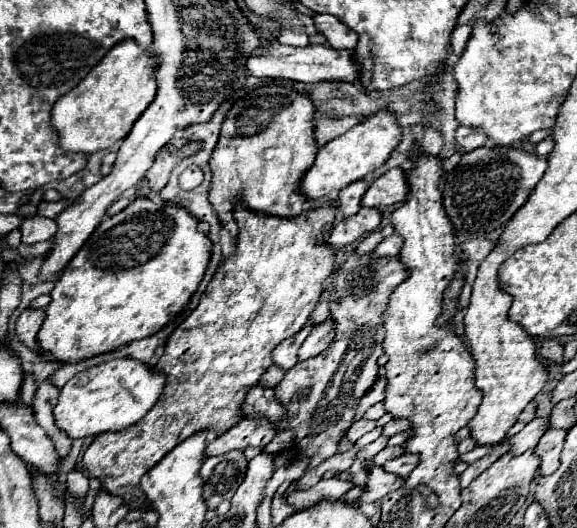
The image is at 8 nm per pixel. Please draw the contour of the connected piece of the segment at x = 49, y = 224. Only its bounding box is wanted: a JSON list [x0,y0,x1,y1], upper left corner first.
[23,216,57,242]

